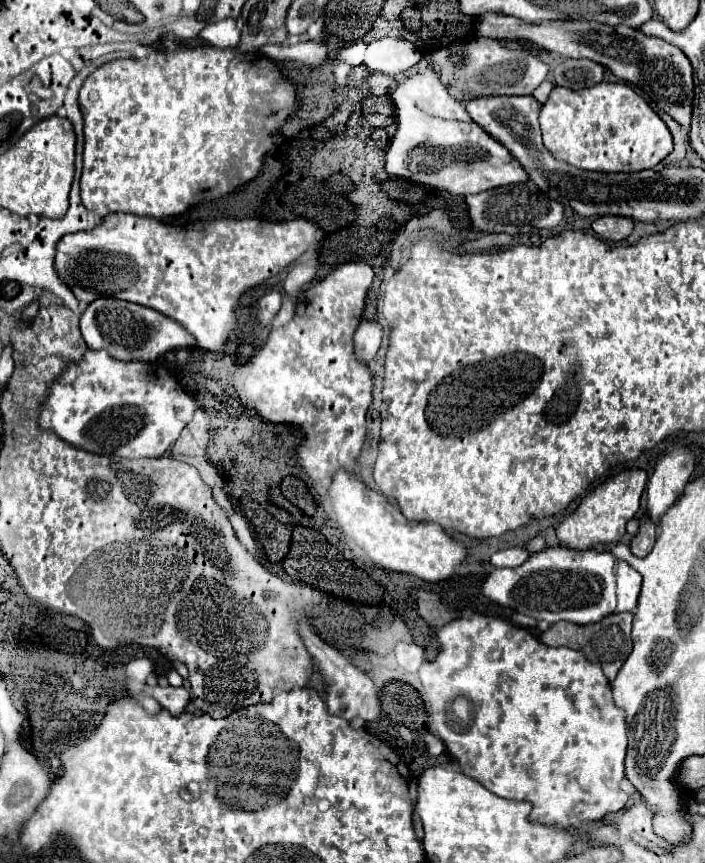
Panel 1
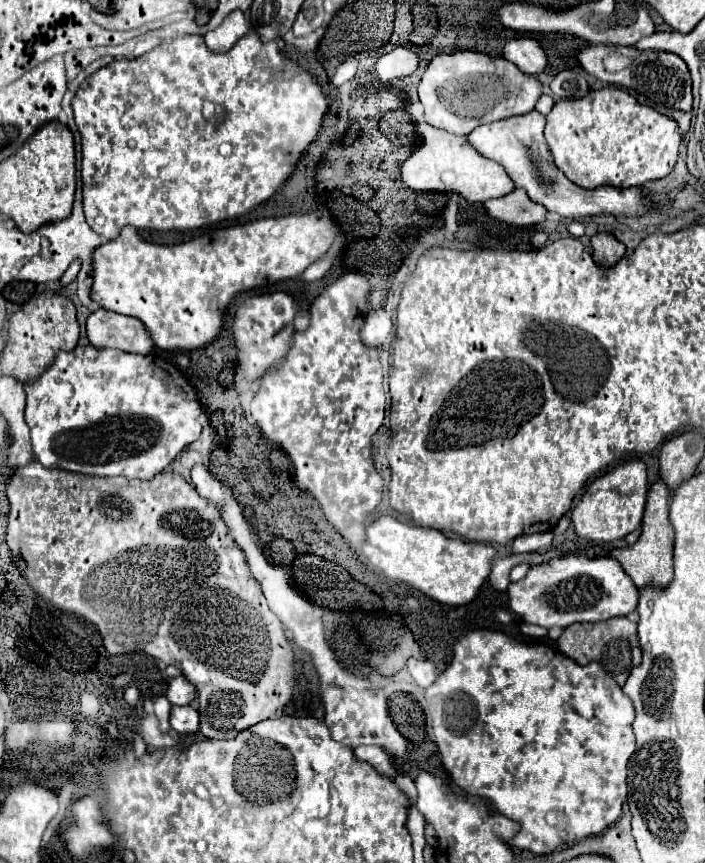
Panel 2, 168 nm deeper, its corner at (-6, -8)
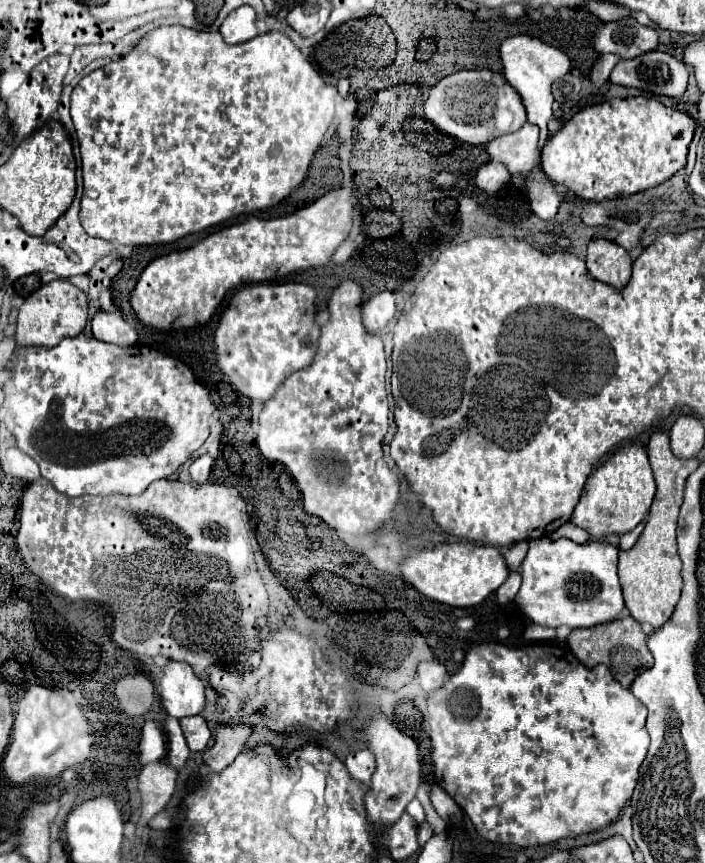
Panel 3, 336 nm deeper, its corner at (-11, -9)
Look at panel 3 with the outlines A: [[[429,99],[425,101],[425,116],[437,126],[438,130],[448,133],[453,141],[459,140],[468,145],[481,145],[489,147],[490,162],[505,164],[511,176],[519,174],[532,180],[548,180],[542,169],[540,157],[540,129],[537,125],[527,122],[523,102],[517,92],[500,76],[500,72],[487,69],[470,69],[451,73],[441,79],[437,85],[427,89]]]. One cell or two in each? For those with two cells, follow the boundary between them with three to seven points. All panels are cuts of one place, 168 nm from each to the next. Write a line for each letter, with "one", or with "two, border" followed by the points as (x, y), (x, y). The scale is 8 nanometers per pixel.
A: two, border (526, 122), (512, 132), (491, 139), (486, 145)

